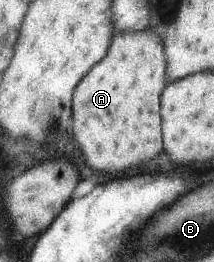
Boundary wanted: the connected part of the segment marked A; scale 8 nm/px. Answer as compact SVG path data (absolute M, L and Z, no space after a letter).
M152 29L115 33L106 57L74 93L74 137L96 171L120 173L162 152L160 95L168 85L162 39Z

